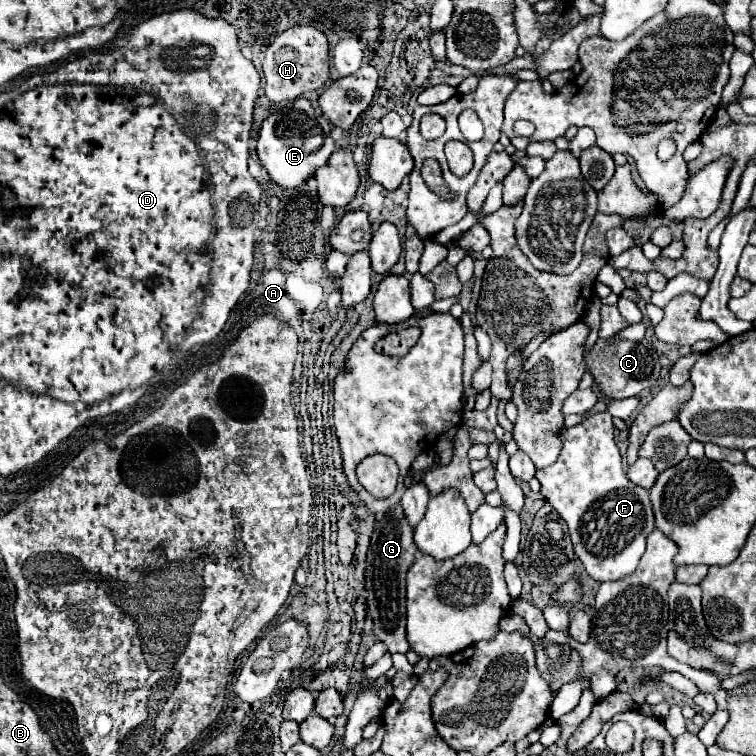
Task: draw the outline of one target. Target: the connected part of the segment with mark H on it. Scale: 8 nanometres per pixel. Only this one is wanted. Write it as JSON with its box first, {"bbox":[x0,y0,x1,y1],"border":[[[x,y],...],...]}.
{"bbox":[263,26,329,102],"border":[[[293,26],[275,37],[267,46],[263,60],[265,96],[271,102],[295,100],[303,92],[321,88],[329,80],[329,42],[327,36],[313,26]]]}

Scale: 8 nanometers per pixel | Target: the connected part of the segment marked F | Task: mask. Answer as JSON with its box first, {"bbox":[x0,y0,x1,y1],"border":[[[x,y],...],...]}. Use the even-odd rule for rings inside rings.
{"bbox":[535,412,655,580],"border":[[[599,412],[563,430],[561,438],[563,450],[557,462],[535,474],[541,482],[541,494],[567,522],[575,554],[593,580],[629,576],[645,552],[645,538],[655,528],[655,520],[649,492],[627,480],[615,444],[613,418],[609,412]]]}

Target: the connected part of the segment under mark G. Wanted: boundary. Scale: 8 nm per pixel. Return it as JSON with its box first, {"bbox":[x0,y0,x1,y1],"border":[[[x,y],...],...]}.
{"bbox":[365,506,417,654],"border":[[[393,506],[393,512],[385,512],[381,520],[377,518],[371,546],[367,552],[367,572],[365,572],[365,586],[367,586],[367,610],[373,618],[373,632],[377,640],[381,640],[391,654],[409,652],[409,644],[405,638],[405,574],[409,566],[415,562],[417,544],[413,544],[413,528],[405,520],[401,506]]]}

